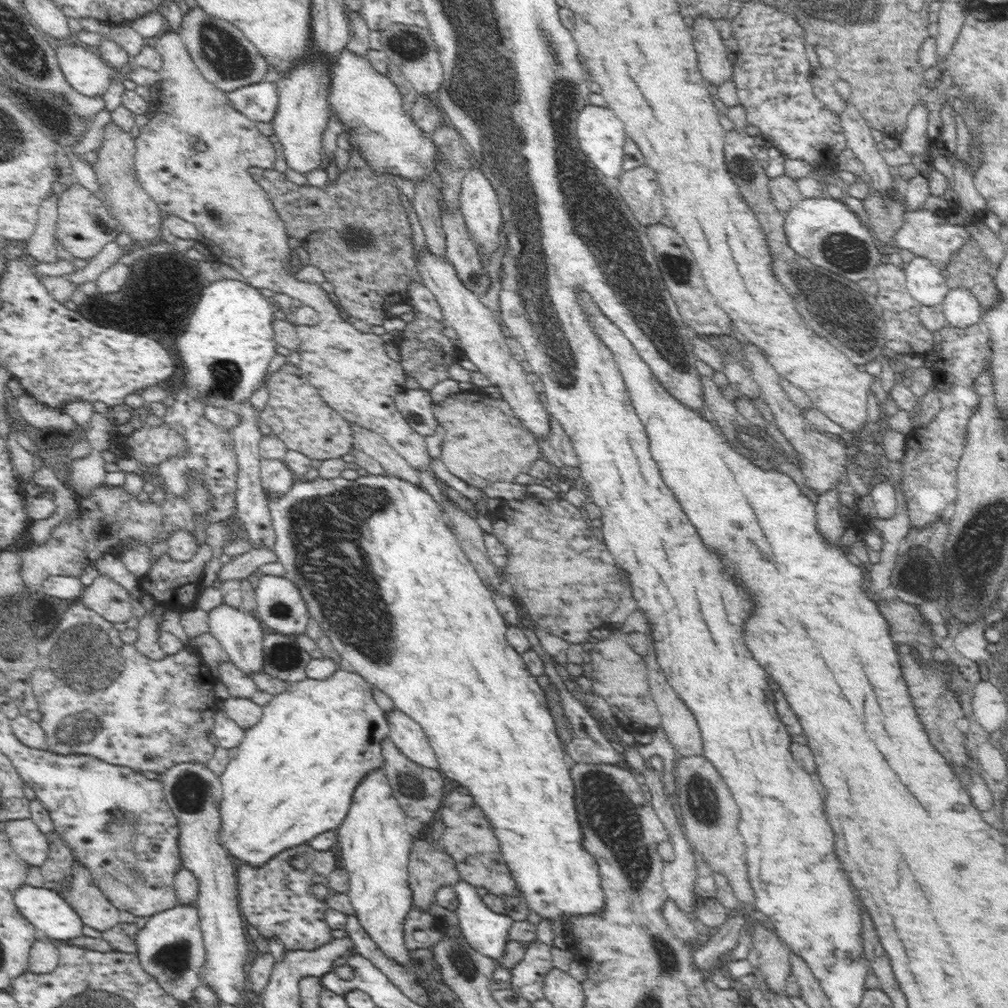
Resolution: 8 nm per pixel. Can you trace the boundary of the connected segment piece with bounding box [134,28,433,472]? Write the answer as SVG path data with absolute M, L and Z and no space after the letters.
M167 28L154 40L153 50L163 59L163 66L159 70L161 80L158 82L161 101L156 102L156 116L140 129L140 135L135 138L134 166L139 183L165 216L184 219L197 228L200 233L199 239L212 251L217 264L233 267L254 288L268 288L274 293L286 294L292 300L300 300L302 304L312 307L317 312L318 322L315 325L297 324L301 348L298 366L310 384L319 392L326 404L336 410L349 424L357 424L379 434L414 469L428 472L429 463L433 459L427 451L425 436L414 431L396 407L384 408L386 410L384 418L376 416L374 410L380 410L380 406L384 404L368 402L366 394L370 392L360 390L362 378L386 378L380 376L380 372L386 370L404 372L400 363L388 357L384 347L386 342L380 335L366 334L352 326L336 306L331 294L324 291L318 283L298 280L296 273L292 272L295 258L292 257L292 249L288 245L289 236L285 222L273 207L268 193L248 174L248 168L274 168L276 158L274 146L268 137L260 133L254 121L239 114L231 105L227 93L204 78L178 33Z

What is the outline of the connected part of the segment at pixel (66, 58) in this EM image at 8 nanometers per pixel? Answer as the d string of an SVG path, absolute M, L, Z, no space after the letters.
M67 41L56 43L55 52L65 79L80 94L89 97L103 95L112 79L120 79L114 68L92 52L91 48Z

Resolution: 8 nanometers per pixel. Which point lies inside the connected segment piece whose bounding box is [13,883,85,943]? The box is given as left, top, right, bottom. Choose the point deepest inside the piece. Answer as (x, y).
(45, 909)

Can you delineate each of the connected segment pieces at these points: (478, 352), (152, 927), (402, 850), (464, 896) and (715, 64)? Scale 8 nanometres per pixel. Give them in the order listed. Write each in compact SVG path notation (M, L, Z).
M429 250L422 252L419 257L422 257L419 262L418 272L422 274L422 283L431 290L431 293L436 297L440 308L442 309L442 316L444 317L444 325L453 328L456 331L457 339L460 341L460 349L463 350L464 356L478 366L477 370L482 372L492 386L496 386L502 394L502 398L511 406L515 417L519 418L521 425L527 432L533 434L537 440L546 440L550 436L550 420L548 419L548 411L545 403L538 399L538 393L534 391L532 385L526 379L526 370L523 368L512 355L506 343L506 337L502 333L500 327L501 322L497 314L480 303L480 297L475 295L471 290L466 288L466 285L458 278L454 267L448 263L447 259L440 259L439 256L434 256Z
M196 900L194 905L178 904L170 910L150 916L145 927L136 932L132 941L138 948L136 956L142 969L156 978L162 989L170 993L181 1006L192 1007L192 992L201 985L200 970L206 960Z
M384 769L372 770L366 778L356 786L350 810L337 830L337 844L339 844L339 858L342 868L349 874L349 889L347 897L354 907L355 916L358 918L365 933L378 945L384 956L390 961L398 962L400 967L410 969L412 960L408 954L411 950L407 947L404 936L404 920L406 914L413 907L412 889L408 884L408 867L411 844L416 839L406 828L406 813L401 809L400 800L396 798L394 788L391 788Z
M460 880L454 883L452 887L457 894L457 907L455 911L458 914L465 943L470 946L470 949L474 949L475 952L492 958L497 963L505 954L505 947L507 946L507 939L509 937L508 931L512 924L514 924L514 920L509 914L496 913L489 907L486 907L478 895L476 887L468 884L466 881Z
M701 17L694 19L690 28L703 79L717 87L731 80L734 74L732 55L722 44L717 24L712 19Z

